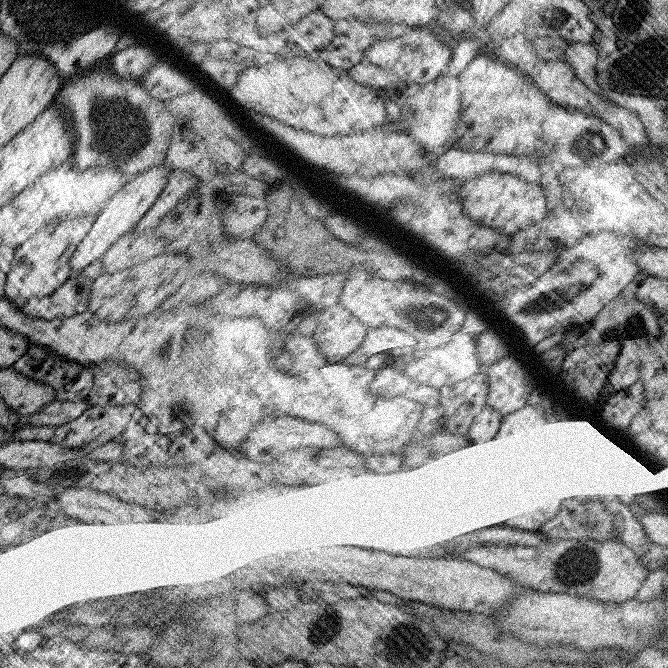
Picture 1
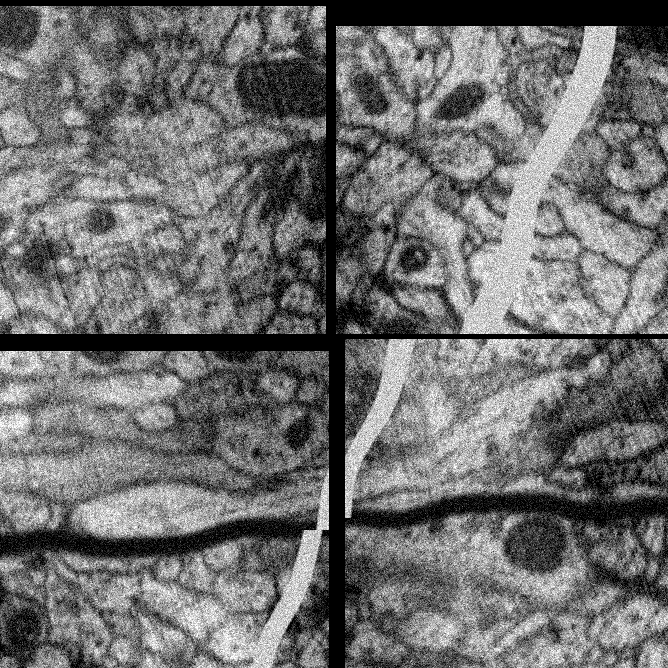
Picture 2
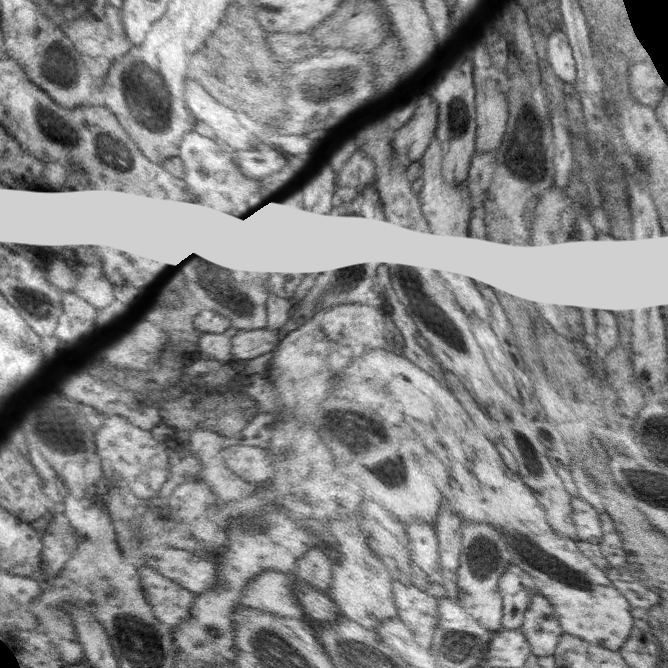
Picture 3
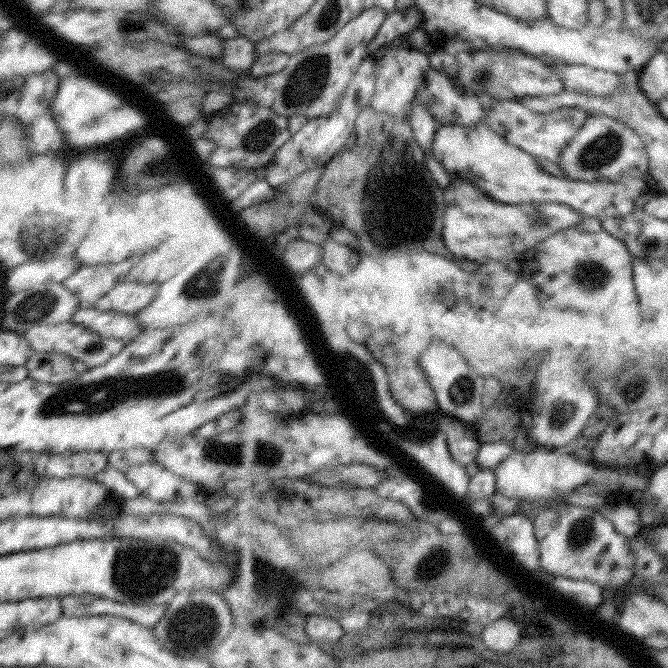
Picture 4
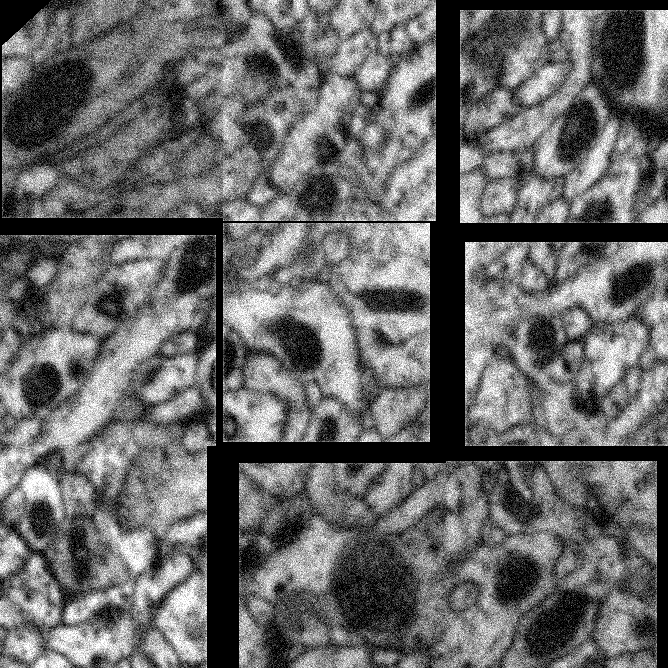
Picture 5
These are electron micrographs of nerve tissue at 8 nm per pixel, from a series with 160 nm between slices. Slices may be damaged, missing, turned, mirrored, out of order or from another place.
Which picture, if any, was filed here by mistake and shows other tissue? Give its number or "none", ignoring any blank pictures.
none

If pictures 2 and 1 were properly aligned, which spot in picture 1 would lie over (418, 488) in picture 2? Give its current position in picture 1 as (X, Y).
(223, 498)

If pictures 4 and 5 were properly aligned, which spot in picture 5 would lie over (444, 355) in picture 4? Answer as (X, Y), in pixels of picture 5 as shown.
(281, 467)

